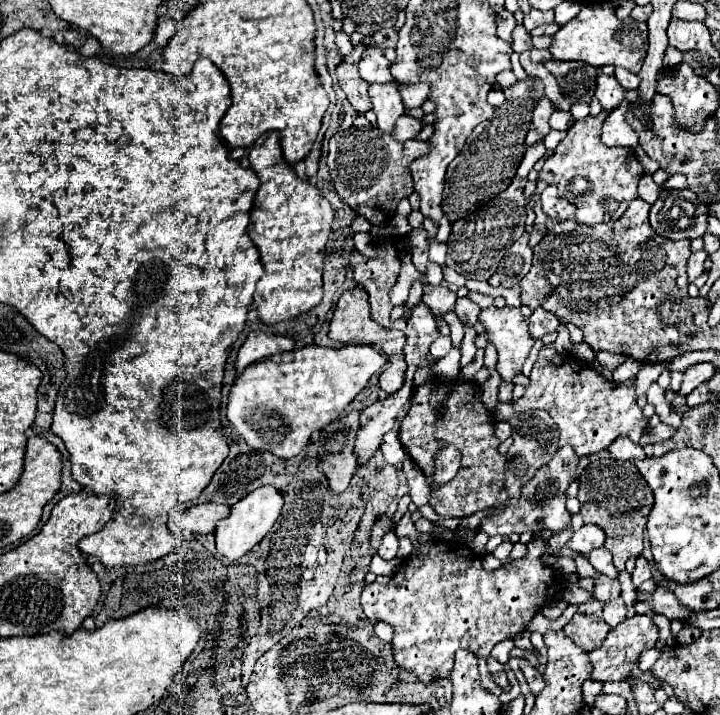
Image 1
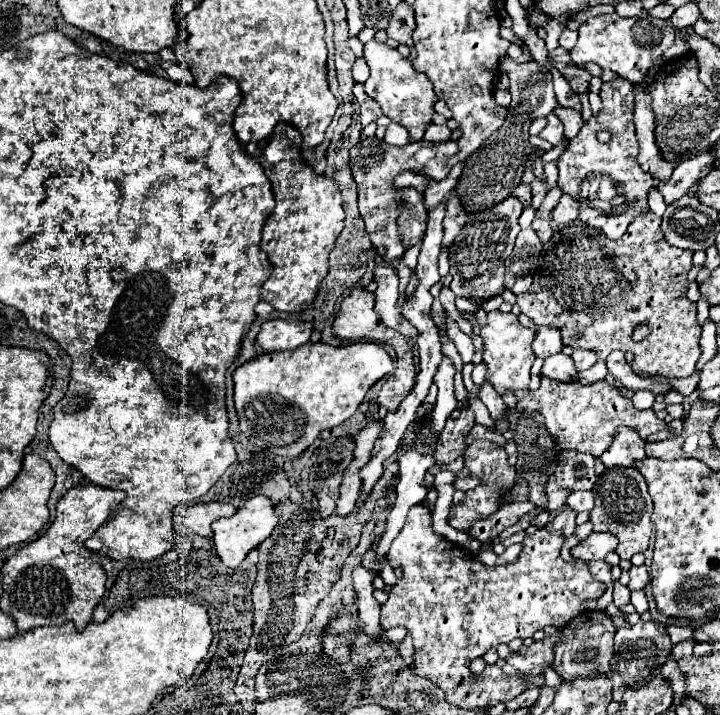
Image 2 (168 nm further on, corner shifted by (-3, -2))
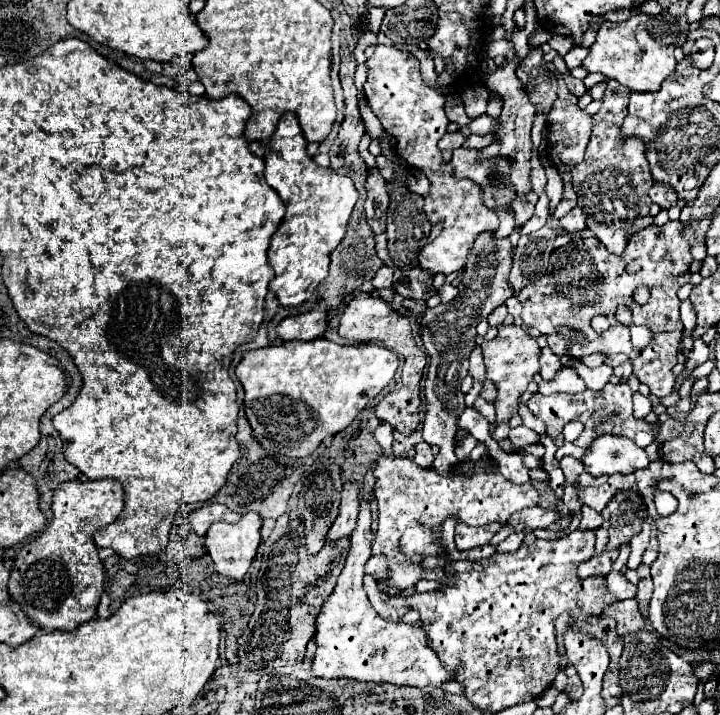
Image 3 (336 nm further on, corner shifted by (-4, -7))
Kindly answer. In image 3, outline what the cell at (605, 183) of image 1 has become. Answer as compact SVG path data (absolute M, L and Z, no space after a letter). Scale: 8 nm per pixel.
M607 80L607 90L603 96L601 110L593 116L593 134L587 144L587 152L583 162L575 164L571 168L571 184L577 194L577 206L587 216L587 228L607 246L611 254L621 254L625 250L625 242L631 238L631 234L645 228L645 216L649 216L649 188L653 184L653 176L649 172L649 162L645 158L645 142L641 138L621 138L621 126L627 114L627 102L629 102L631 90L615 80Z

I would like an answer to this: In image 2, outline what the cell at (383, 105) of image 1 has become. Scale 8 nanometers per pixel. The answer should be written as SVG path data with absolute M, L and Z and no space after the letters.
M394 121L386 127L386 143L392 147L404 147L408 143L408 133L402 125L396 125Z

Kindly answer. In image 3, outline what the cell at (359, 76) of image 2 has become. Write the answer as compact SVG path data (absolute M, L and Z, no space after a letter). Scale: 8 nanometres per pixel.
M359 96L359 105L361 105L360 113L364 125L367 126L369 134L371 134L371 139L381 140L384 128L382 127L379 119L373 113L373 110L369 108L369 104L366 102L365 96Z

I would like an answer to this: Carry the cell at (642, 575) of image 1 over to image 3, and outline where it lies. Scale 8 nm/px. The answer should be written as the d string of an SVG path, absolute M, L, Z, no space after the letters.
M639 566L637 574L639 574L639 584L637 584L635 600L641 604L641 602L647 602L651 598L653 582L651 582L651 574L649 574L649 566Z

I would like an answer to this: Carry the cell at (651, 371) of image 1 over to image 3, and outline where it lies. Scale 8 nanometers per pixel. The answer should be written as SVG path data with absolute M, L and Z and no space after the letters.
M635 392L635 394L633 394L633 412L635 412L635 416L637 416L637 418L645 418L651 410L653 410L651 402L649 402L643 394Z

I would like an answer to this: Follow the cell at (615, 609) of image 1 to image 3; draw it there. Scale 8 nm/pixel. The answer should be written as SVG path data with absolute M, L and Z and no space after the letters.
M609 572L607 574L607 590L617 598L617 600L627 600L635 596L637 586L631 584L621 572Z

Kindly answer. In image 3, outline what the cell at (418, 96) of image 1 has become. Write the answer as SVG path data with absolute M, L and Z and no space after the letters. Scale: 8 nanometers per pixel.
M377 44L373 56L367 60L369 76L365 82L365 96L371 102L371 110L383 124L383 128L397 140L397 154L407 160L409 166L421 170L431 180L431 190L425 196L425 214L431 224L443 222L441 234L427 244L419 254L419 266L433 274L451 274L465 266L467 252L479 232L497 230L499 218L481 200L481 186L467 178L455 178L450 162L441 158L437 148L439 138L447 132L447 116L443 112L445 96L429 88L419 74L419 60L411 52L401 52L391 46Z

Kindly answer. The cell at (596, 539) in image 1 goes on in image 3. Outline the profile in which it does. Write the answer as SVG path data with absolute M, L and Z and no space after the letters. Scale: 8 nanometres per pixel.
M603 550L595 556L591 556L589 560L581 562L577 568L577 574L581 578L589 578L589 576L607 576L611 572L611 562L617 558L617 550Z

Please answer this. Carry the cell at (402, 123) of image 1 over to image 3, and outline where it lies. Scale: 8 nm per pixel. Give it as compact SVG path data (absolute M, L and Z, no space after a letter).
M453 132L453 134L445 134L441 140L439 140L439 150L443 152L443 150L455 150L455 148L459 148L461 144L463 144L463 140L465 140L467 136L463 136L463 134L459 134L459 132Z

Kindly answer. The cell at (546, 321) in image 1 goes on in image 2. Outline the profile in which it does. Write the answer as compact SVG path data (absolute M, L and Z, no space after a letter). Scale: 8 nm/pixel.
M540 327L532 349L536 353L536 357L546 359L550 355L556 355L562 351L562 339L560 339L560 331L558 329L550 329L550 327Z

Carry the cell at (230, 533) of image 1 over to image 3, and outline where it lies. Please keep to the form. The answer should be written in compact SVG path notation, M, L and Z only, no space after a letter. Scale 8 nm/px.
M249 512L245 516L241 516L239 522L235 524L225 524L225 522L217 522L213 524L207 534L205 534L205 548L209 552L209 556L213 558L213 564L215 564L215 570L225 576L225 578L243 578L245 572L249 570L251 566L251 560L255 558L257 554L257 546L261 542L261 516L257 512Z

